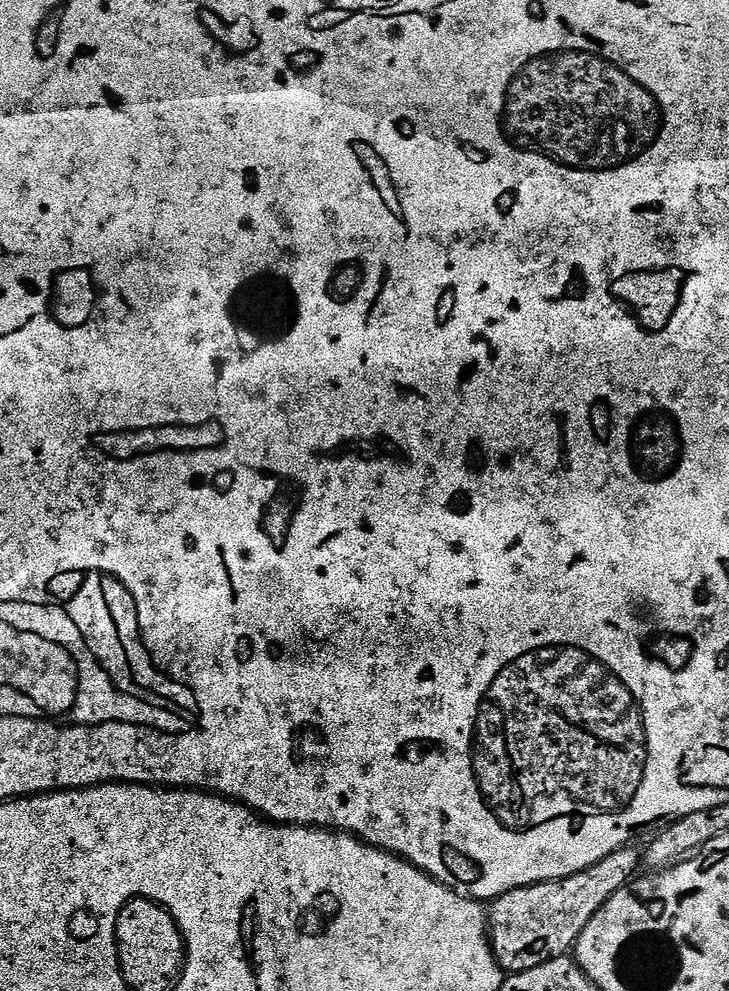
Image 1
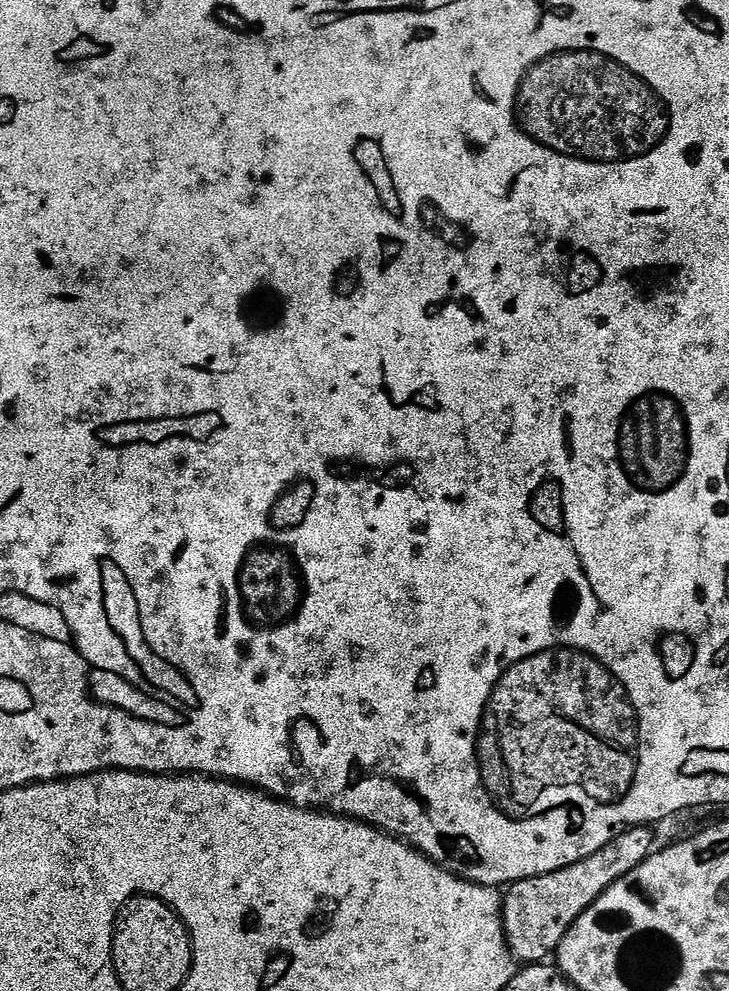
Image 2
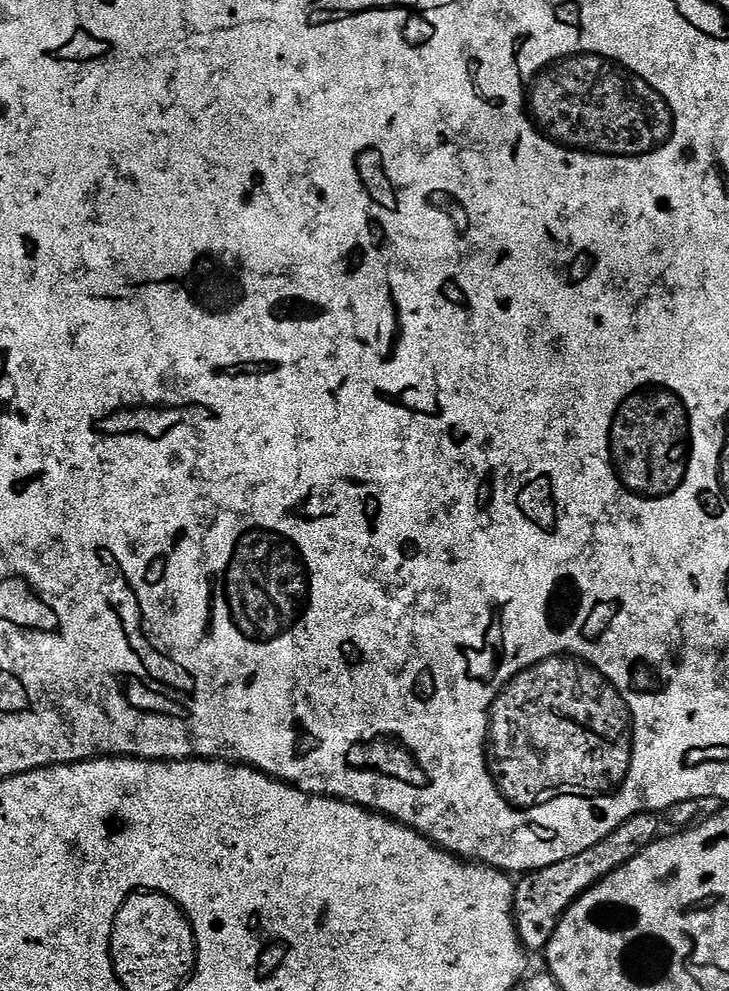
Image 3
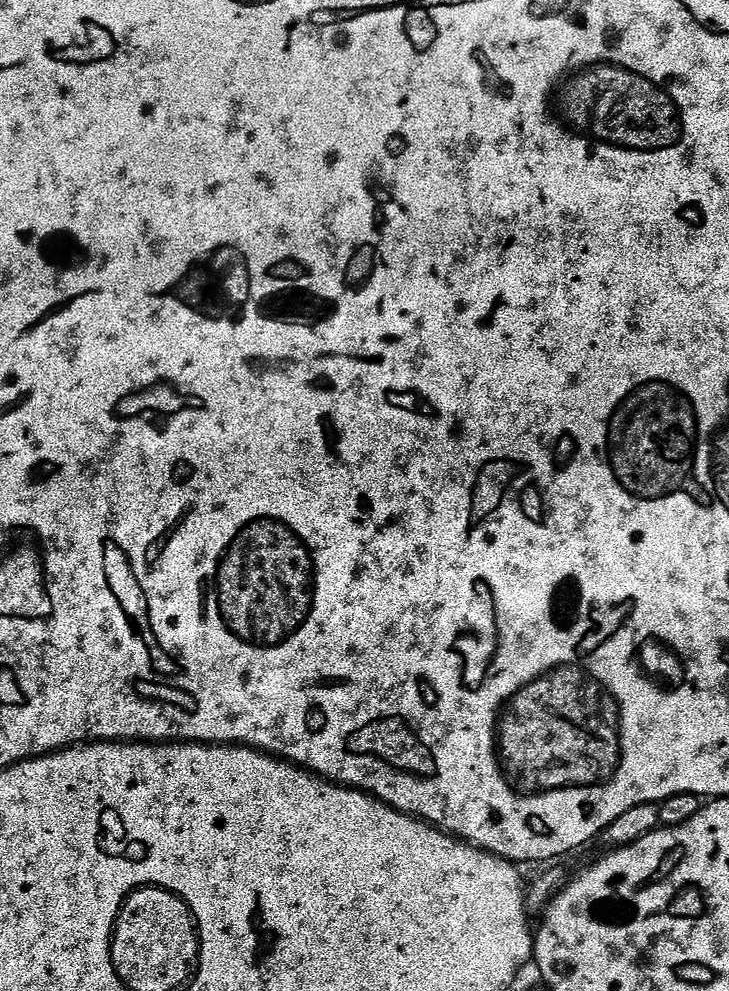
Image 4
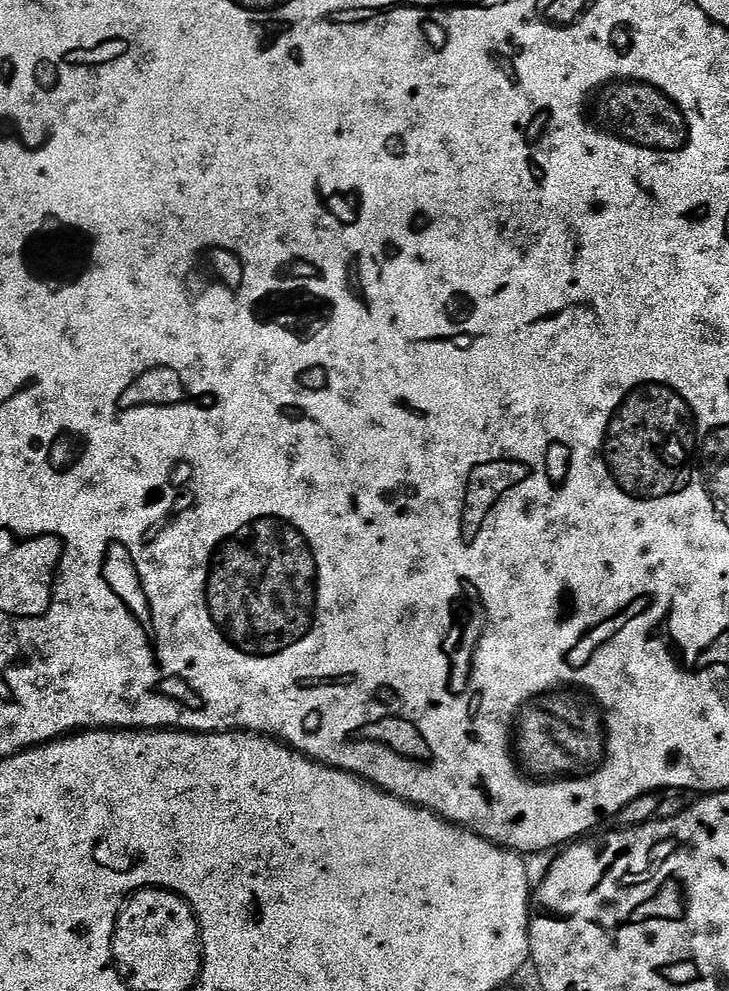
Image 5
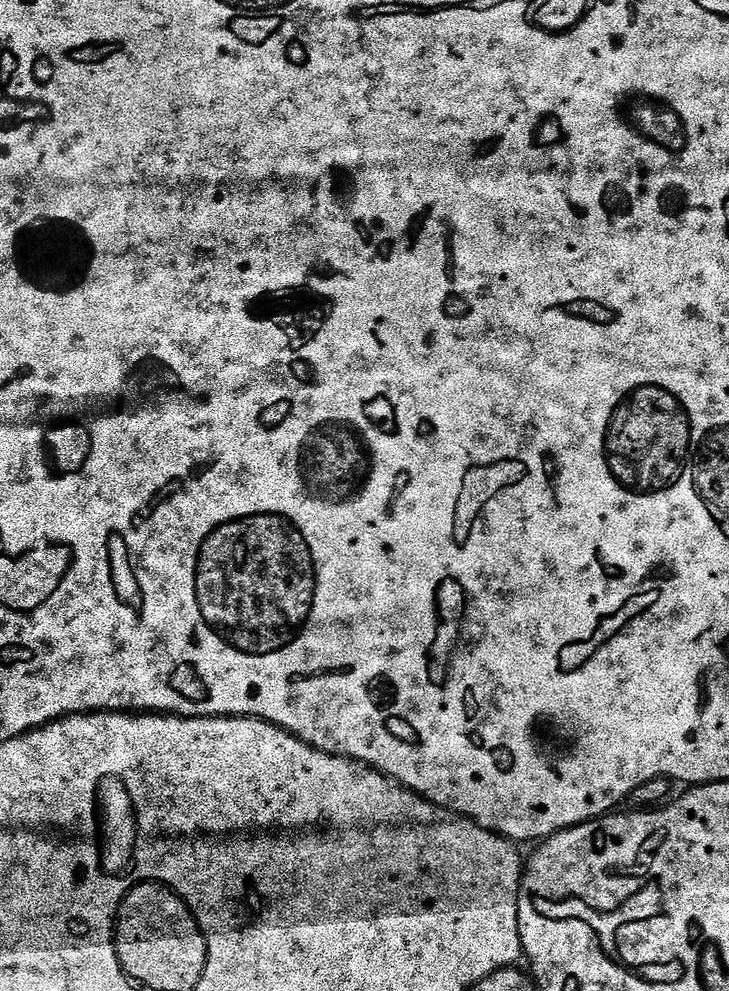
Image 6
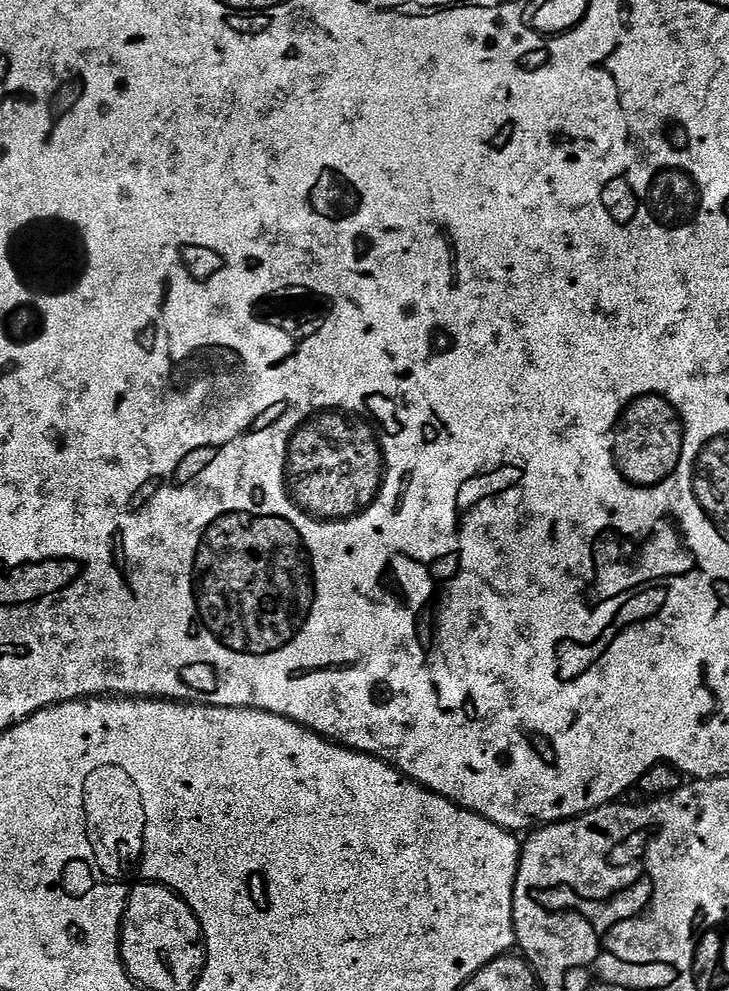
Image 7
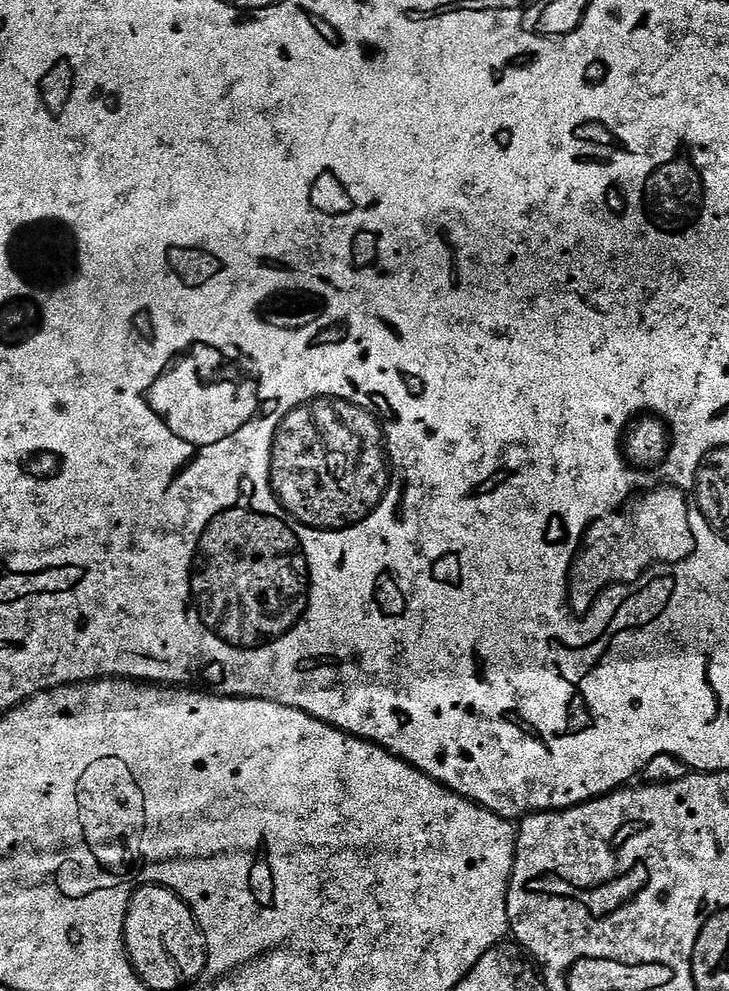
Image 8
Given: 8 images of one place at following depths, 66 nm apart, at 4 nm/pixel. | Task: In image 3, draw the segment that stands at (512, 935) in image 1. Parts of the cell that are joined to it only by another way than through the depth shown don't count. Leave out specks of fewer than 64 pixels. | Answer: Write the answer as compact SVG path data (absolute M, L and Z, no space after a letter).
M655 813L635 815L634 818L627 819L614 834L606 834L606 838L602 838L602 842L598 842L590 850L582 850L582 854L566 858L566 862L554 862L554 866L521 875L514 884L512 915L516 917L516 932L525 949L529 953L543 953L564 911L575 900L579 900L583 892L588 892L598 881L605 880L610 873L636 857L657 839L658 820Z

